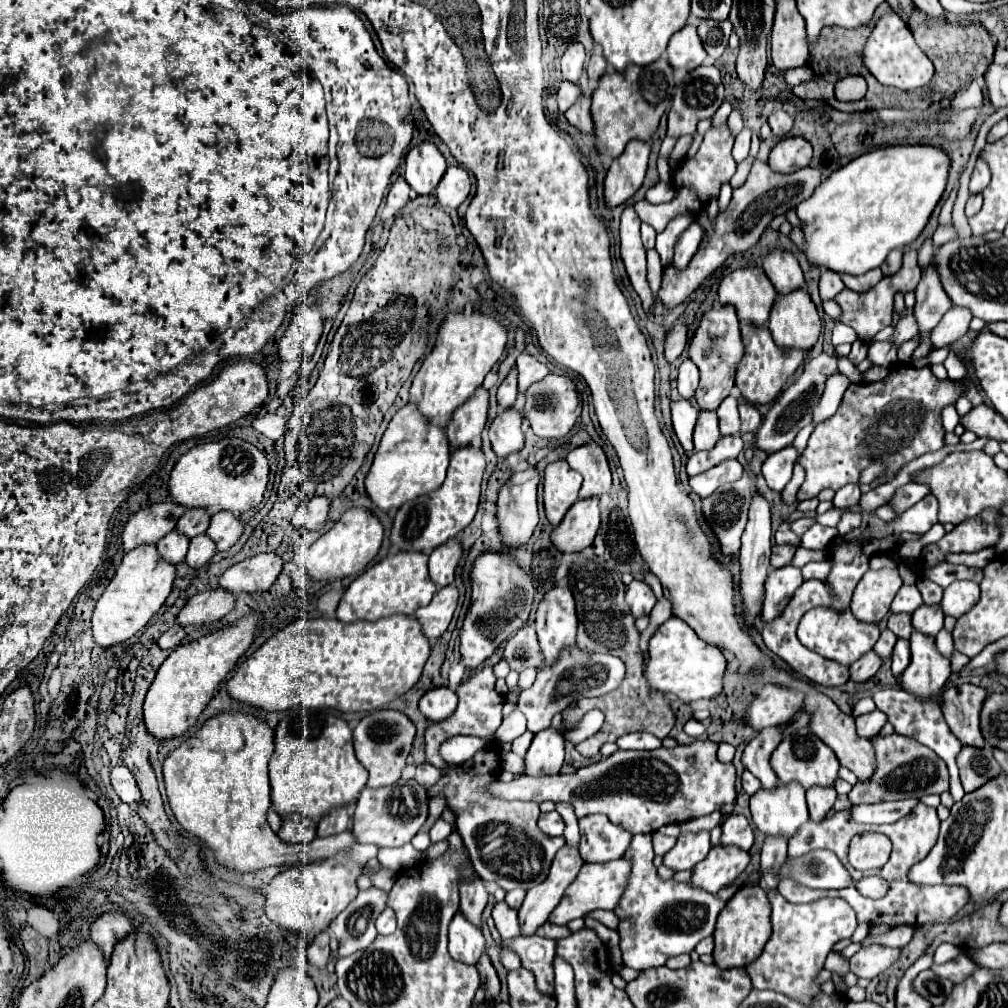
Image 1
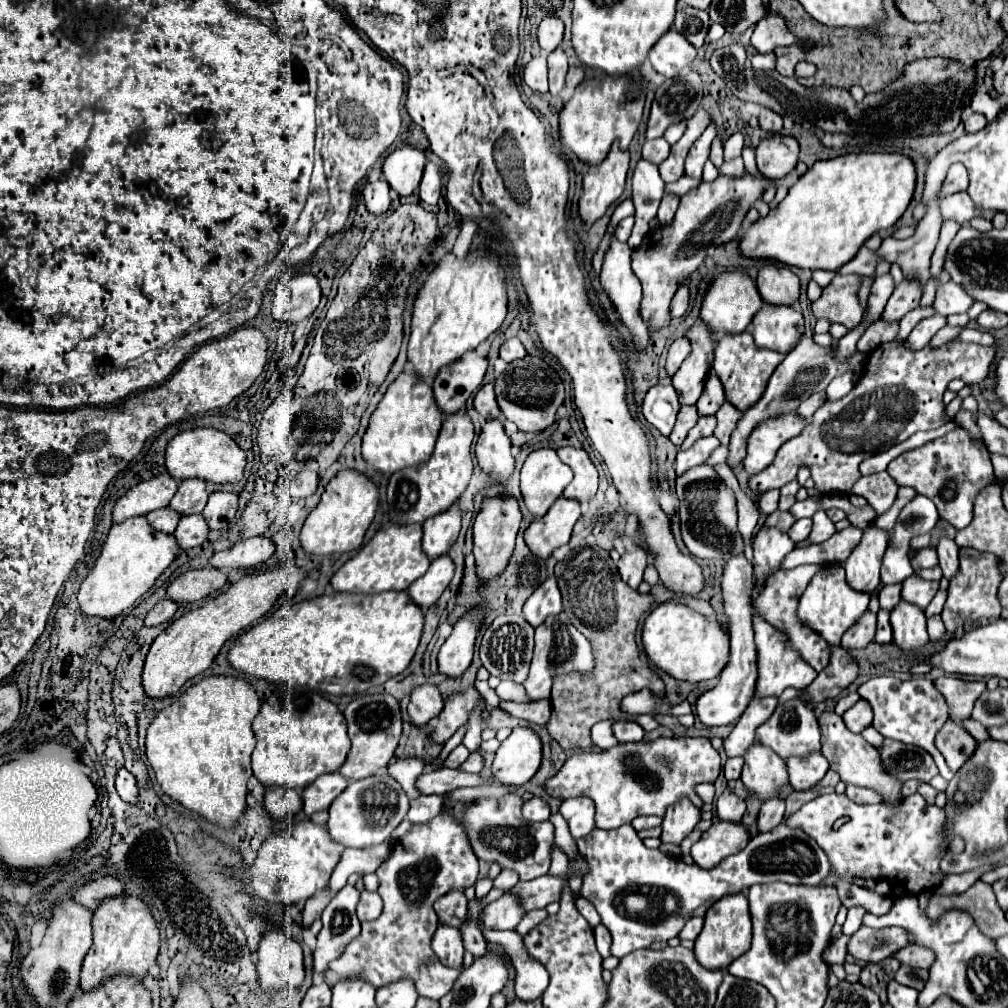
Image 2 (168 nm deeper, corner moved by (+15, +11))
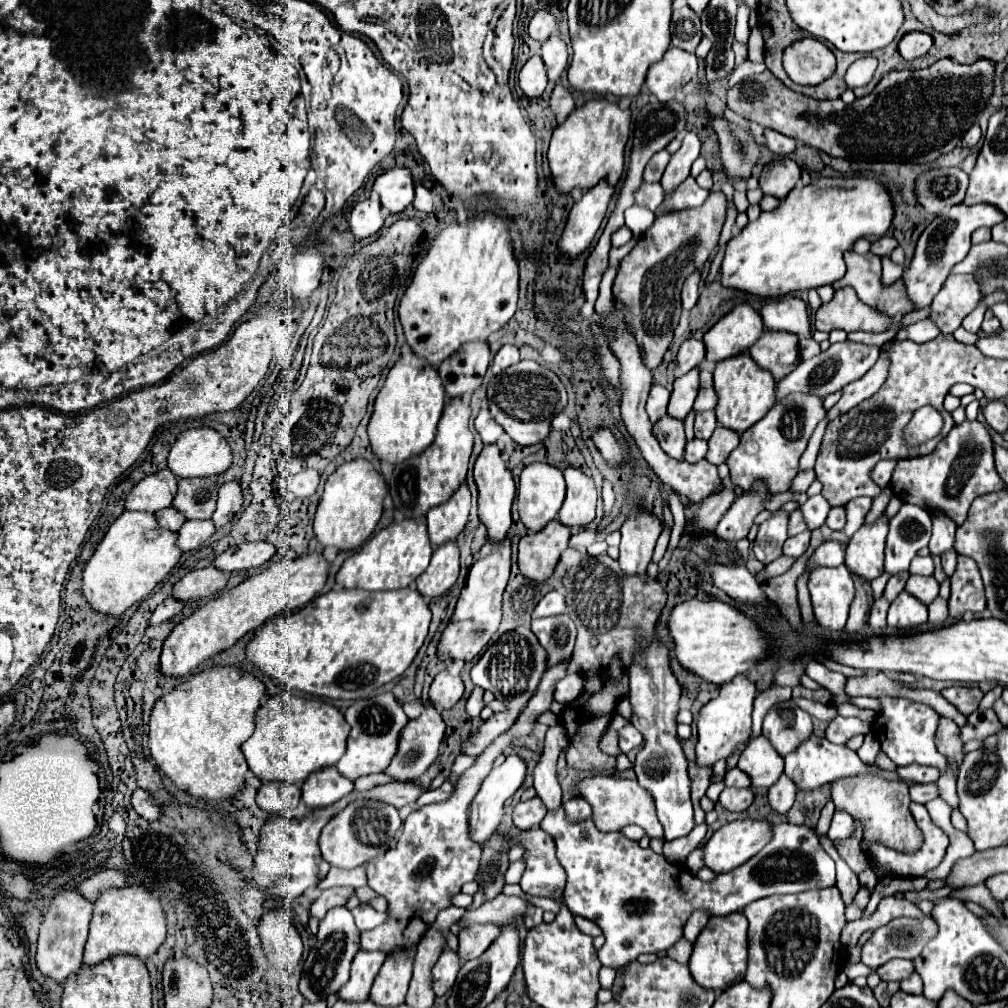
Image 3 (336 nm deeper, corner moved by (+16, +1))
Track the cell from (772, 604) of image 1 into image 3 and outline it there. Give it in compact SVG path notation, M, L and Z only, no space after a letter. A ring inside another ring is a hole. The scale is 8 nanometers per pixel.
M776 510L766 522L760 524L758 536L754 540L754 554L760 562L768 564L782 556L782 544L788 538L788 512Z

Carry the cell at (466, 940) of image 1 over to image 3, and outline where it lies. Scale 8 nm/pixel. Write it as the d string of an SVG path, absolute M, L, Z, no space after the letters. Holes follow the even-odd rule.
M444 950L432 968L432 990L436 996L444 996L454 986L458 970L460 962L456 962L456 952Z

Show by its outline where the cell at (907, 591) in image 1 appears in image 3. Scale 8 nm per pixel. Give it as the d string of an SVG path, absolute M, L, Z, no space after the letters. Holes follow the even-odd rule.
M902 504L896 516L890 518L884 568L890 574L908 570L910 560L922 546L928 546L932 518L928 510L912 504Z

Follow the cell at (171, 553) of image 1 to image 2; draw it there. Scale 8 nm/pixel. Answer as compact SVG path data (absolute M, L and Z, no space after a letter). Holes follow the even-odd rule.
M161 508L157 512L147 514L147 522L153 526L153 530L163 532L163 534L173 534L177 524L179 524L179 514L173 512L171 508Z

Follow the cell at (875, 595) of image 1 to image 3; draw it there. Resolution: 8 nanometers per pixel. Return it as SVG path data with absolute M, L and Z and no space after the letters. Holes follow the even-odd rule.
M882 514L870 524L862 524L848 544L846 566L868 580L880 576L884 570L886 534L888 534L886 514Z

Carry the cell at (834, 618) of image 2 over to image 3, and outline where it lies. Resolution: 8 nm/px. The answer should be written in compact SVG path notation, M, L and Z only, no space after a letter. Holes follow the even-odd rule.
M816 568L810 574L808 590L812 596L812 608L818 624L830 634L840 634L848 620L848 608L854 598L854 582L848 568Z

